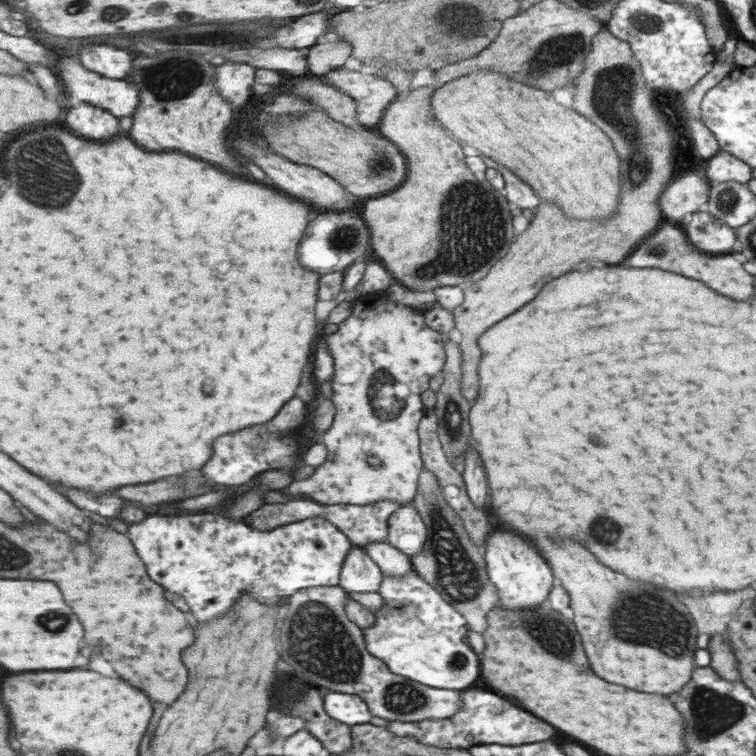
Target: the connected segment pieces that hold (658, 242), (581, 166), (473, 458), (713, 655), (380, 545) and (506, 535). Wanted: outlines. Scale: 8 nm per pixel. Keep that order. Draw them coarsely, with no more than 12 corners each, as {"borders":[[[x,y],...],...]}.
{"borders":[[[663,224],[621,266],[659,268],[735,302],[753,276],[729,254],[705,256]],[[480,71],[433,118],[567,218],[615,214],[619,158],[559,98]],[[469,448],[461,474],[467,498],[481,509],[487,482],[477,452]],[[728,629],[710,635],[708,667],[729,681],[740,679]],[[386,541],[364,547],[382,576],[401,578],[412,570],[410,557]],[[497,527],[483,552],[499,609],[547,603],[554,574],[533,543]]]}

